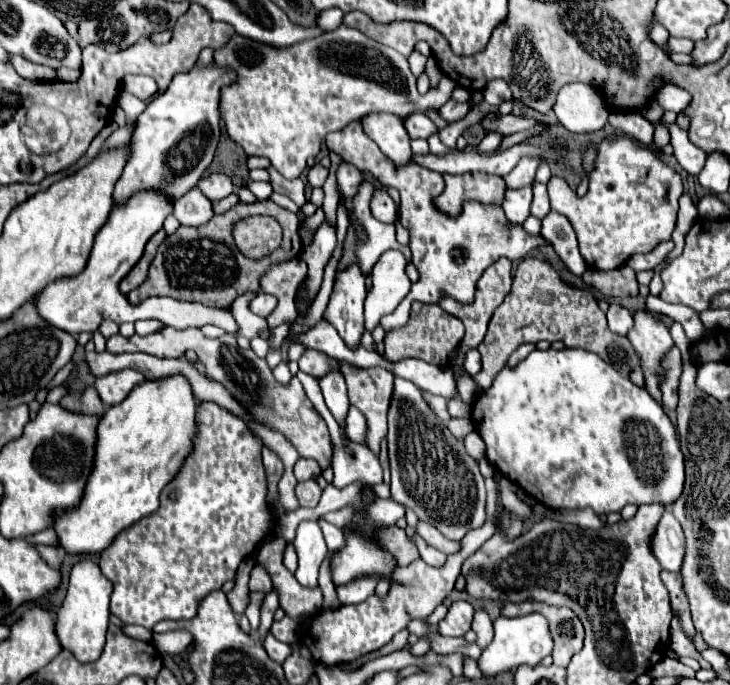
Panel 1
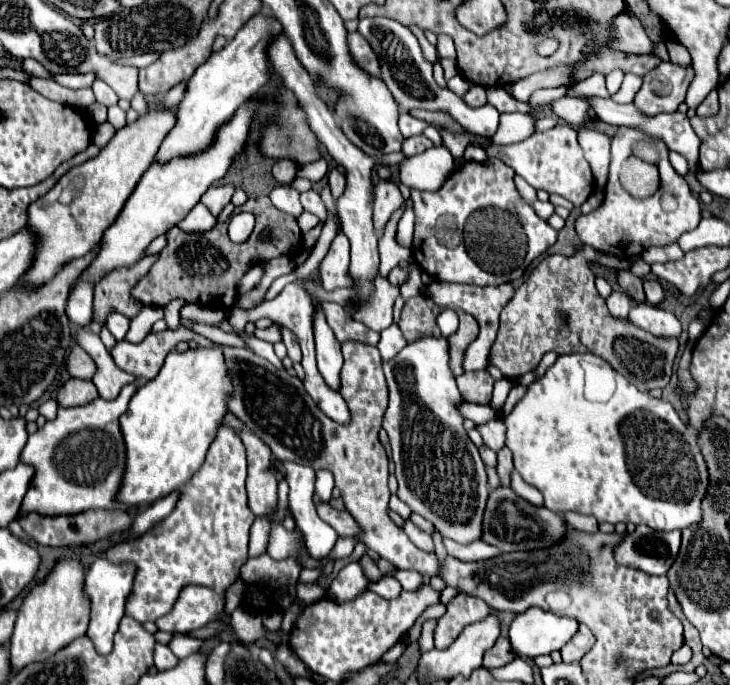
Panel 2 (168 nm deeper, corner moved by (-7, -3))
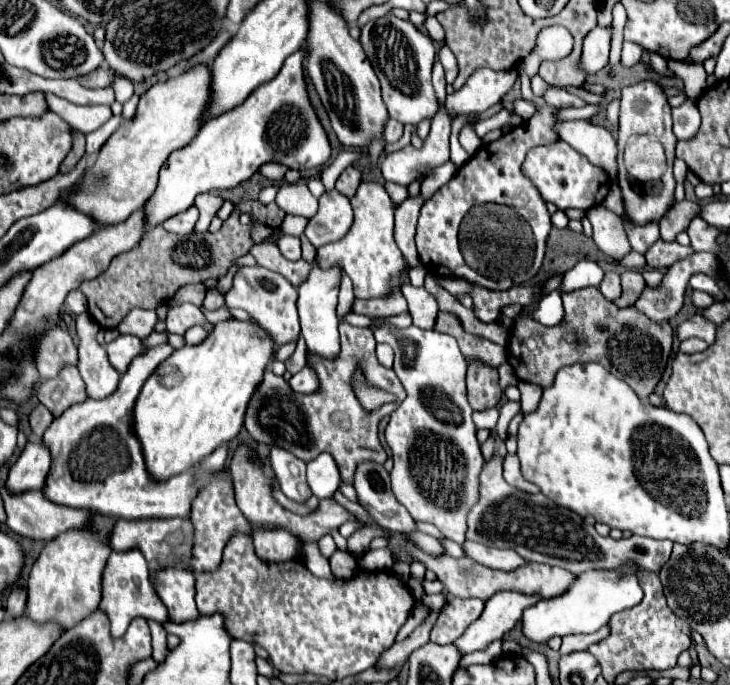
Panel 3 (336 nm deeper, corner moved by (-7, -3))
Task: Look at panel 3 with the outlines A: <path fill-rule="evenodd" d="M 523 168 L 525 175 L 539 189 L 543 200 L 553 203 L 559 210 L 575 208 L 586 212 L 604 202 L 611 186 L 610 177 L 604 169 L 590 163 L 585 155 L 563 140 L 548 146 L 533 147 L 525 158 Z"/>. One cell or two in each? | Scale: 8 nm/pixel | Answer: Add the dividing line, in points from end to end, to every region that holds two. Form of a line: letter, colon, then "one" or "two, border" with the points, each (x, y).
A: one

